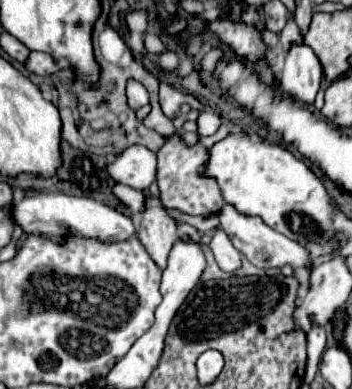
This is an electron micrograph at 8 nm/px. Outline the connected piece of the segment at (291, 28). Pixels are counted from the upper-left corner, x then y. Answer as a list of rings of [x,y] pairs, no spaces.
[[[290,17],[280,33],[280,41],[283,50],[287,53],[290,50],[292,43],[301,43],[303,39],[304,36],[301,34],[294,18]]]

